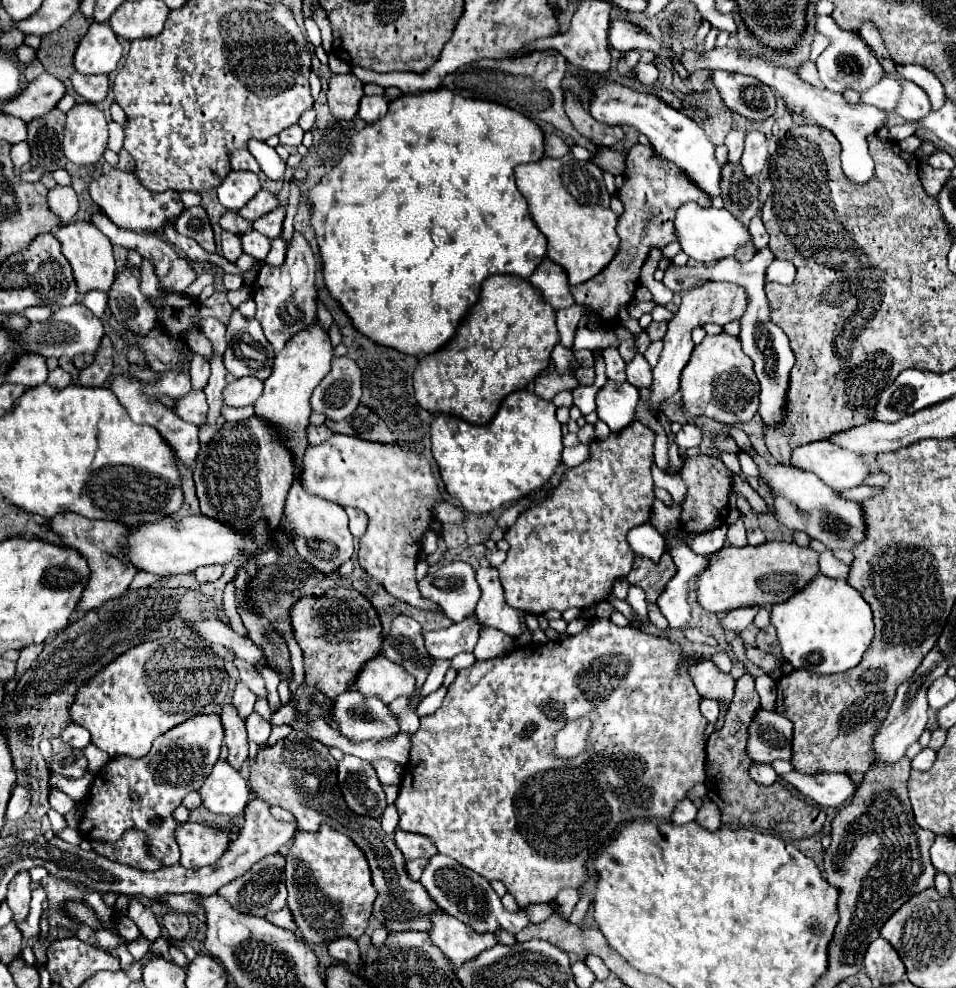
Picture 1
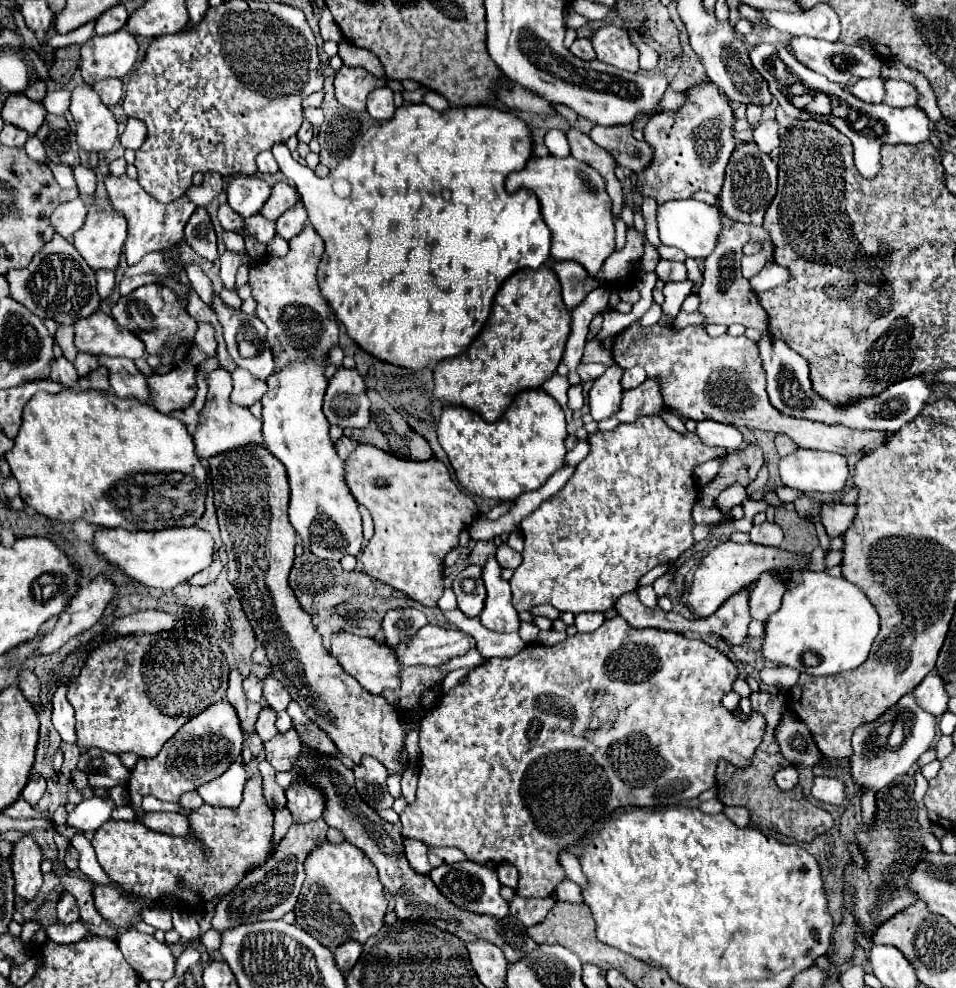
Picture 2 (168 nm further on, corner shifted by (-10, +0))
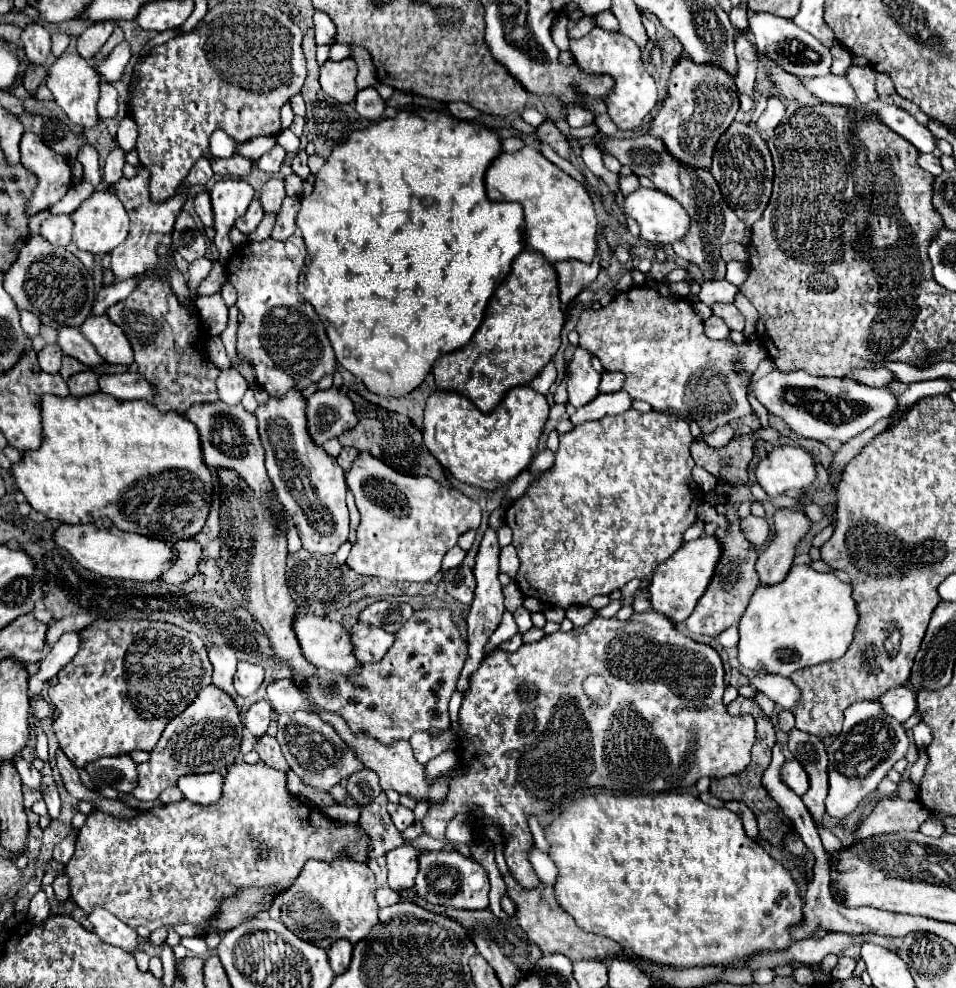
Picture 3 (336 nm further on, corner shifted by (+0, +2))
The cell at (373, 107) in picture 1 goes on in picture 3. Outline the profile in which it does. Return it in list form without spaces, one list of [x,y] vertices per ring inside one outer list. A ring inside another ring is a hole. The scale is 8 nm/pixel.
[[[363,88],[357,92],[355,110],[367,120],[379,120],[385,112],[385,100],[375,88]]]

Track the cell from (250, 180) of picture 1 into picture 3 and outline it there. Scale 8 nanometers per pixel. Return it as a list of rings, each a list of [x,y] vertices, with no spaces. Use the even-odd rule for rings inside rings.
[[[225,178],[215,182],[215,186],[211,188],[211,204],[213,204],[213,216],[215,216],[215,246],[219,252],[219,262],[227,264],[227,258],[231,258],[233,252],[233,244],[229,240],[229,230],[233,226],[233,222],[243,216],[243,212],[247,210],[249,202],[253,202],[255,198],[255,188],[245,182],[245,180],[237,180],[237,178]]]

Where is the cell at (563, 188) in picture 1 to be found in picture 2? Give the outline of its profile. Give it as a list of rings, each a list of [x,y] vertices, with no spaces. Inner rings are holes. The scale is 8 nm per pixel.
[[[529,158],[523,170],[511,172],[505,180],[505,190],[513,192],[527,188],[535,192],[541,204],[541,214],[551,230],[551,260],[573,260],[585,266],[591,276],[597,276],[605,258],[615,248],[615,224],[611,214],[611,200],[605,192],[605,180],[581,164],[579,160],[567,158]]]

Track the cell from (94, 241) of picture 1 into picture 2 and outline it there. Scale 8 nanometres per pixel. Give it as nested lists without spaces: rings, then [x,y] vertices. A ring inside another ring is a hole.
[[[91,206],[81,230],[75,232],[75,248],[97,270],[115,270],[127,238],[127,220],[121,212]]]

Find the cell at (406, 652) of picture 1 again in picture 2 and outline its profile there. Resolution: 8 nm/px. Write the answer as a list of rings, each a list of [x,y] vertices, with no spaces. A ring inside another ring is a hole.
[[[399,608],[399,610],[389,610],[385,614],[385,618],[381,622],[381,628],[385,632],[387,644],[397,644],[397,640],[413,636],[425,624],[427,624],[427,618],[421,610]]]

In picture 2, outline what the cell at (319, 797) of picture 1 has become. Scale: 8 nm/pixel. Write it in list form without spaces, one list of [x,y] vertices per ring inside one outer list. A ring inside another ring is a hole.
[[[303,746],[295,766],[299,766],[299,770],[305,772],[305,778],[309,778],[313,784],[317,784],[325,792],[325,798],[327,798],[325,812],[323,812],[325,822],[329,826],[341,830],[345,834],[347,842],[357,846],[375,864],[375,868],[379,870],[381,884],[395,898],[397,918],[425,920],[427,924],[433,924],[433,926],[439,926],[443,930],[457,934],[463,942],[485,940],[485,942],[497,944],[497,948],[503,950],[509,964],[519,962],[525,954],[539,948],[539,944],[527,934],[527,928],[515,916],[493,918],[493,916],[485,916],[485,914],[465,912],[465,910],[449,904],[449,900],[445,900],[445,896],[441,896],[441,892],[437,892],[437,886],[433,884],[433,880],[429,880],[429,876],[421,876],[421,874],[413,872],[413,868],[409,868],[409,862],[405,860],[405,854],[403,854],[403,838],[401,838],[399,828],[381,820],[379,814],[357,796],[355,782],[353,782],[353,770],[343,766],[339,756],[325,758],[321,754],[309,752]]]

